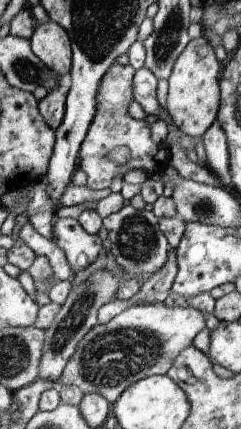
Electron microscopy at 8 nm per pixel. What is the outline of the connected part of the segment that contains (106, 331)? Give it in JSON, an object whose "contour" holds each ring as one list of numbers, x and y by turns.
{"contour":[[136,305,106,324,95,326,78,341,74,355,59,377,60,386,74,385,83,394,98,393,113,404,138,380,168,372,194,338,206,328,204,311,192,306]]}

